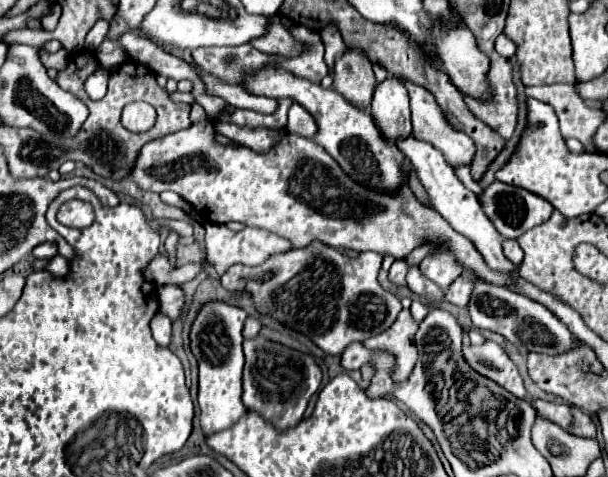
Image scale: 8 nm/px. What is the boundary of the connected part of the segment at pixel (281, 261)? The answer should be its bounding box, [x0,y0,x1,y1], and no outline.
[221,241,401,355]

